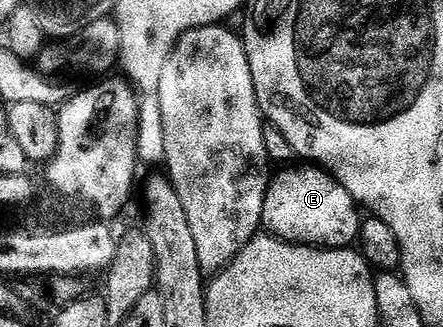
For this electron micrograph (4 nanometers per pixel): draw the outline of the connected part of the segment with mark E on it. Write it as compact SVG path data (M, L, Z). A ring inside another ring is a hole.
M313 165L300 166L280 170L272 178L262 208L262 228L287 244L350 248L358 240L362 225L360 206L327 170Z

